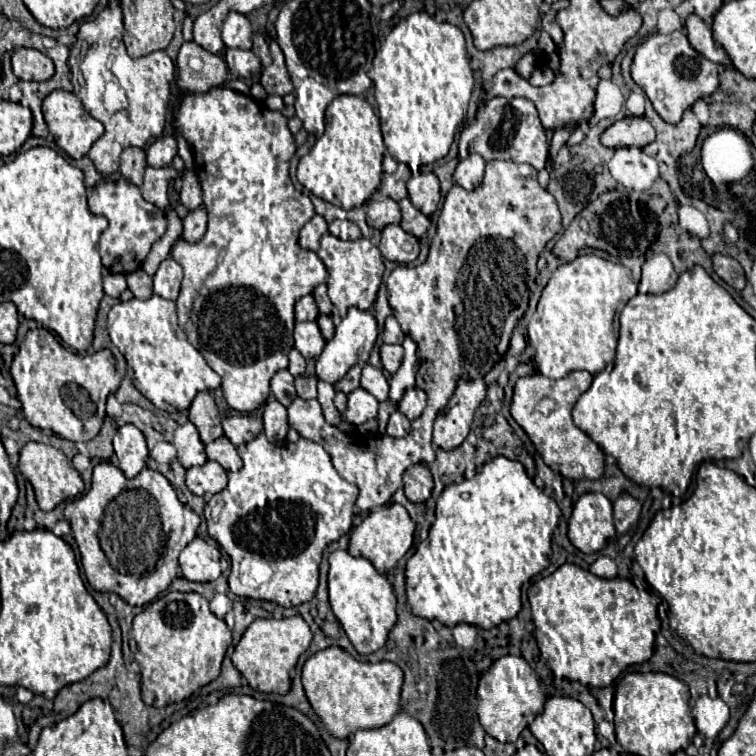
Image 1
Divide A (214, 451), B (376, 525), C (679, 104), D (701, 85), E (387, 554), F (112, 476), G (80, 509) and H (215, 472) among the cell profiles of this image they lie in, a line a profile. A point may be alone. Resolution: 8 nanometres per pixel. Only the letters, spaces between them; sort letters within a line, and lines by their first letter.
A
B E
C D
F G
H

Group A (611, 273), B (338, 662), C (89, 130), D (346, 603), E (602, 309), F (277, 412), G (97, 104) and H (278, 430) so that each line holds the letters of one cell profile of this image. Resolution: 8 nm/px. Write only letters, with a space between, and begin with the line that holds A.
A E
B
C
D
F H
G

